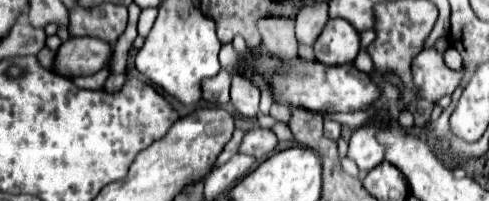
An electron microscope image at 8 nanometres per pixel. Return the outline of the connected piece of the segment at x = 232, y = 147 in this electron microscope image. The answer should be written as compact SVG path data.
M235 130L233 132L233 138L225 144L225 148L223 148L223 152L219 154L219 158L215 160L215 166L221 166L221 164L225 164L235 152L237 152L237 148L239 148L239 142L241 142L241 138L243 138L243 130Z

